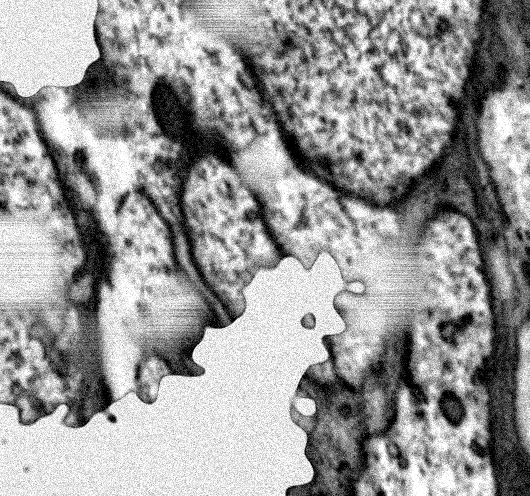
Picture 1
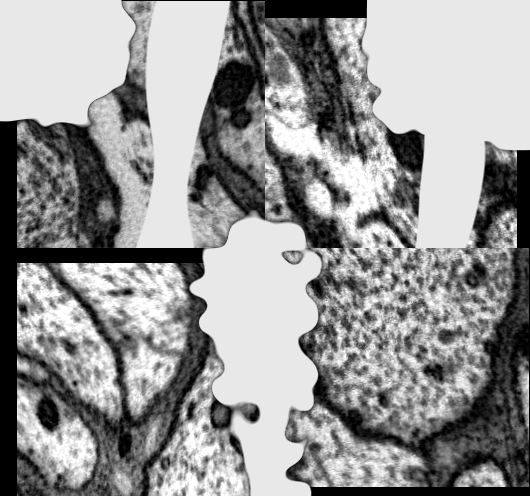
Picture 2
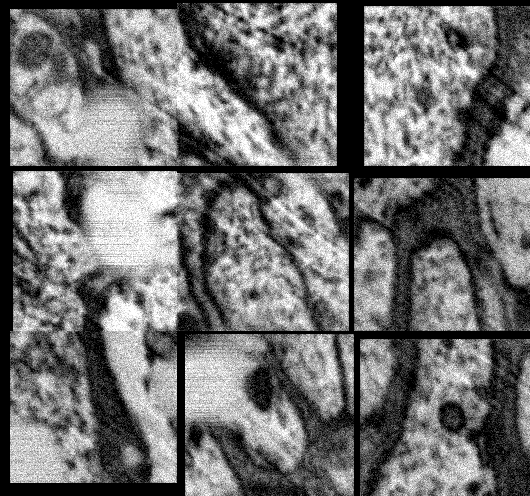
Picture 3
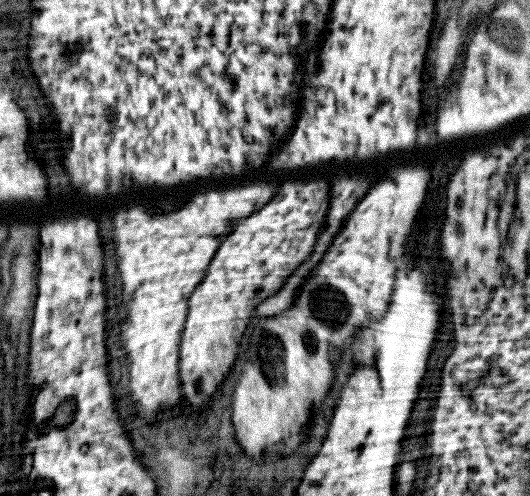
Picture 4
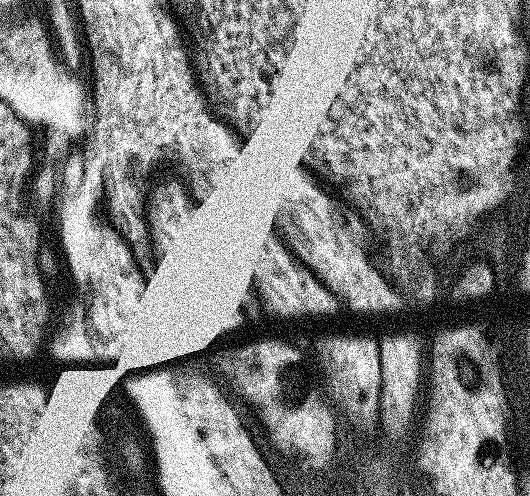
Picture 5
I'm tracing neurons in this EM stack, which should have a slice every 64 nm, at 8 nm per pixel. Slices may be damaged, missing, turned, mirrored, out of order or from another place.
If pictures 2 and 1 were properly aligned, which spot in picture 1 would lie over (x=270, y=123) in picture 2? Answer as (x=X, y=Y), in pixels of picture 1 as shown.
(x=41, y=103)

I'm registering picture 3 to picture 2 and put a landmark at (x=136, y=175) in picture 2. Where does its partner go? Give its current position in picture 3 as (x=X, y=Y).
(x=158, y=411)

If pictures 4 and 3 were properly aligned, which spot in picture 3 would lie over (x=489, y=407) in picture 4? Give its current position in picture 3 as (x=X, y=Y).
(x=40, y=399)

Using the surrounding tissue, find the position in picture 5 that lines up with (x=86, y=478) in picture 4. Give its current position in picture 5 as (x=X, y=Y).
(x=452, y=451)

